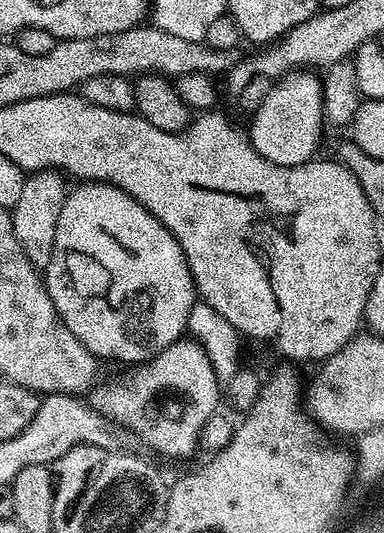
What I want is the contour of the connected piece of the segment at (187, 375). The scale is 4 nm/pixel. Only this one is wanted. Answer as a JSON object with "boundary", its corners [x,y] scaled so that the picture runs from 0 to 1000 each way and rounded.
{"boundary":[[[469,636],[430,651],[430,659],[419,659],[398,674],[333,692],[341,694],[302,722],[260,720],[245,732],[247,745],[258,750],[258,773],[302,799],[323,807],[344,805],[398,848],[417,850],[424,857],[503,856],[521,837],[521,818],[536,790],[573,765],[576,717],[555,696],[555,681],[544,681],[544,666],[534,666],[534,659],[503,636]]]}

